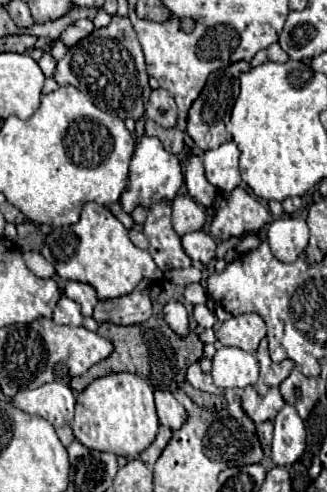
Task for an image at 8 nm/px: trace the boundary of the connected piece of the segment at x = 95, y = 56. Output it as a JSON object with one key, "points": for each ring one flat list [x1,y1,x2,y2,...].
{"points":[[112,17,112,23,104,29,94,29,88,37,84,37,82,41,78,41,74,47,68,49,68,53,64,55,62,61,58,61,56,71,54,71,54,79,58,85,72,85,78,91,82,91,84,95,88,95,94,105,114,117,120,119,128,119,132,117,134,121,138,121,144,115,144,103,148,101,150,95,150,85,148,85,148,73,146,73,146,63,144,63,144,53,138,41,138,35,130,23,128,17]]}

